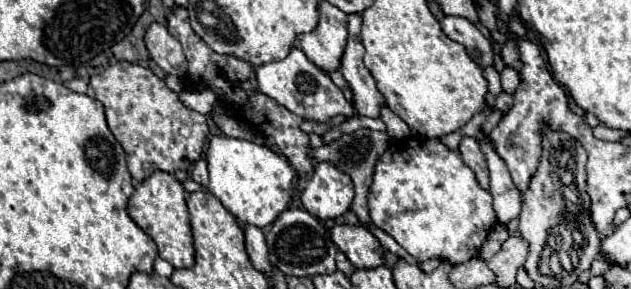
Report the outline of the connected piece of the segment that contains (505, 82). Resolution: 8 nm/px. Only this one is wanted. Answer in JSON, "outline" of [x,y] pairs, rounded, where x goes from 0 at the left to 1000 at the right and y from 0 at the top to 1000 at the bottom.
{"outline":[[[799,235],[799,249],[796,249],[792,263],[796,263],[796,304],[799,304],[799,318],[815,325],[815,318],[818,318],[818,298],[824,291],[818,242],[811,242],[811,235]]]}

